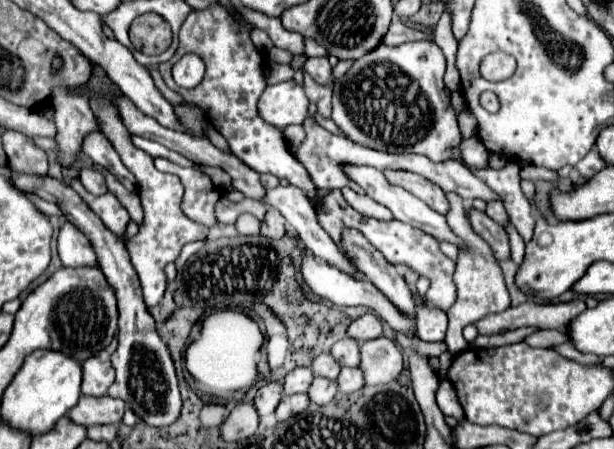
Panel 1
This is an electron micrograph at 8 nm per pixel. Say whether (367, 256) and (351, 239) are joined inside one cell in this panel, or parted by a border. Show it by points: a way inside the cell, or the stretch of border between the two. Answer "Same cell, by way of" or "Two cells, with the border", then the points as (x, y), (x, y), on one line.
Same cell, by way of (352, 250)

